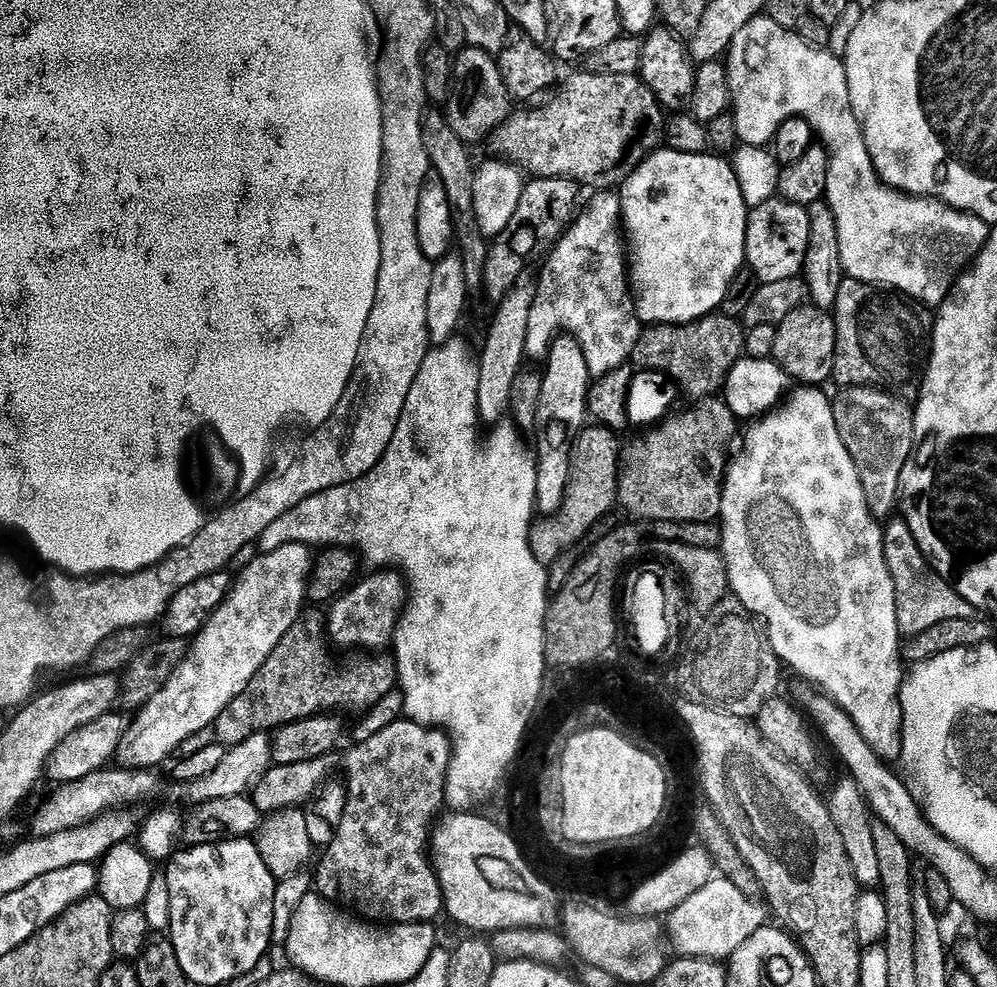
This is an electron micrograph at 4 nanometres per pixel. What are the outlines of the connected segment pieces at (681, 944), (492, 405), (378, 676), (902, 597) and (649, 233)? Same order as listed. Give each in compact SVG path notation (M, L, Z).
M713 878L709 881L708 884L702 886L700 890L698 890L697 893L692 893L680 906L678 906L670 915L667 917L668 921L668 932L670 935L672 935L672 944L674 947L677 948L679 955L681 957L686 956L698 956L701 958L722 958L720 956L724 956L723 958L731 957L732 952L734 950L738 950L738 946L742 946L742 942L746 942L746 938L750 938L753 936L754 933L760 928L765 927L766 920L764 920L764 912L765 909L761 907L759 908L760 904L757 903L755 900L750 900L746 898L746 895L742 894L741 891L737 889L733 885L733 883L728 882L727 880L721 879L721 878Z
M509 287L503 293L504 301L496 308L492 316L492 325L488 328L488 337L484 340L484 353L479 353L478 367L480 385L478 386L478 402L480 414L485 421L496 422L501 419L500 411L508 404L512 396L512 387L516 384L516 375L520 372L520 363L526 360L526 332L531 304L536 297L535 287Z
M322 611L308 612L296 617L293 624L282 635L281 641L274 646L272 653L265 659L268 663L268 704L272 704L272 716L276 720L282 720L285 724L295 720L304 720L321 714L332 714L335 708L360 708L367 709L379 702L392 687L398 682L395 655L372 656L369 660L360 660L356 668L339 668L332 661L328 653L329 633L326 631L326 616Z
M889 519L883 525L883 530L886 566L890 570L890 578L894 580L896 613L901 633L911 638L937 622L950 622L950 618L977 619L978 609L966 602L962 594L958 594L947 580L934 571L922 550L916 545L916 539L909 534L908 525L903 519Z
M663 150L664 152L652 152L628 177L624 180L624 185L618 189L620 197L620 214L622 217L622 232L626 237L626 269L628 282L630 285L630 300L634 305L634 315L637 321L643 322L648 326L659 326L662 324L689 324L700 320L703 316L713 315L716 308L724 299L730 296L730 290L724 287L727 284L729 288L733 283L728 280L728 276L737 279L741 275L740 267L745 267L746 253L746 229L747 217L750 207L744 201L739 182L732 171L731 165L727 159L719 160L716 156L709 154L686 154L685 152L673 152Z

